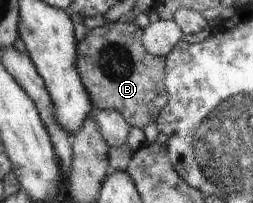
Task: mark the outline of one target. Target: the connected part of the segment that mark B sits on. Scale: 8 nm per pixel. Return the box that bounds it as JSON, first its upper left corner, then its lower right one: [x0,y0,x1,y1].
[76,20,169,130]

